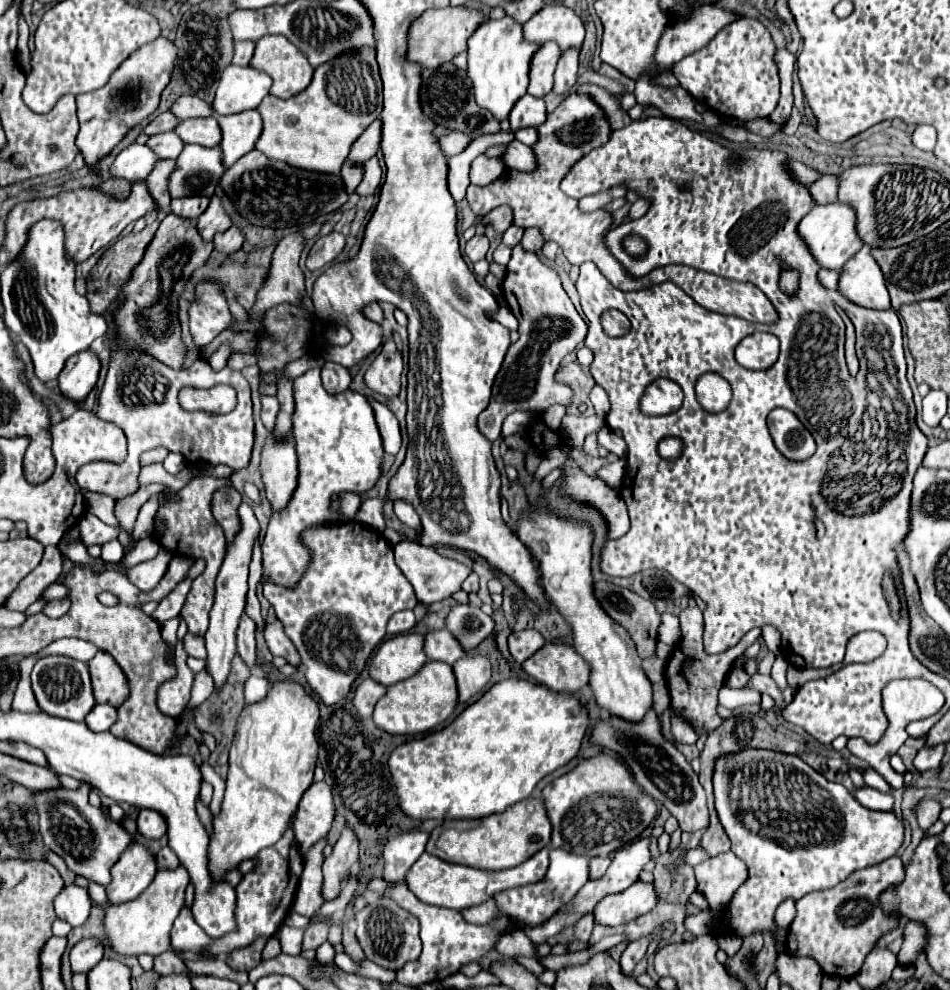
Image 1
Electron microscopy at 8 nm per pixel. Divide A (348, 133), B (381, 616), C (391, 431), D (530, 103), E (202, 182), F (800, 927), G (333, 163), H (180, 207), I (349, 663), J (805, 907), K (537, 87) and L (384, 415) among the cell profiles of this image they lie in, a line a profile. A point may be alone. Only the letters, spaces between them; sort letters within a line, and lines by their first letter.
A G
B I
C L
D
E
F J
H
K

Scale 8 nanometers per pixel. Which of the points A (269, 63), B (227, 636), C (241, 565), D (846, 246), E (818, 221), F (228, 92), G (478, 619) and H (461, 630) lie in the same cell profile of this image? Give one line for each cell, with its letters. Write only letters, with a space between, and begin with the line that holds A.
A
B C
D E
F
G H

